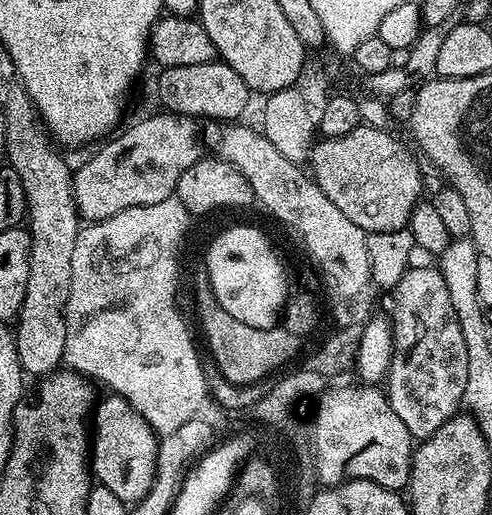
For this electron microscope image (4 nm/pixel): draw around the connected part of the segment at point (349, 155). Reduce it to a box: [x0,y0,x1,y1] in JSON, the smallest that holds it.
[310,125,424,233]

